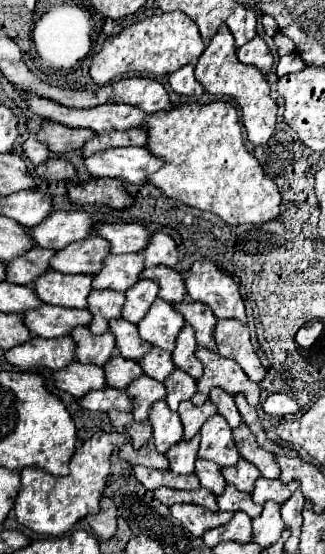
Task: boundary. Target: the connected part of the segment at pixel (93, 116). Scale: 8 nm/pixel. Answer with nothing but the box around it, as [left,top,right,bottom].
[24,93,148,133]

